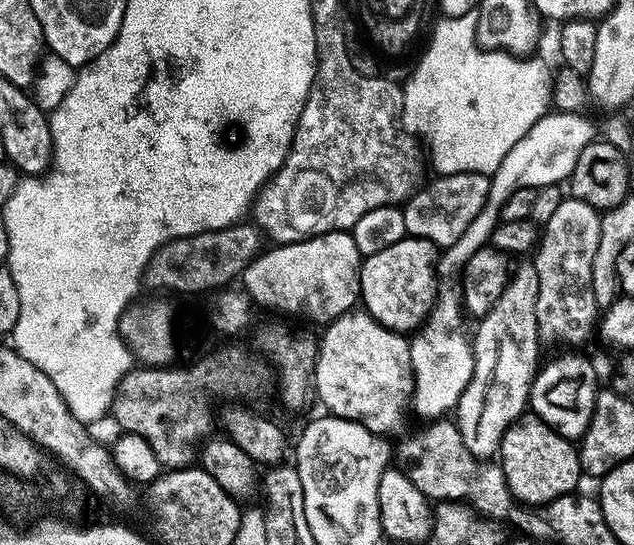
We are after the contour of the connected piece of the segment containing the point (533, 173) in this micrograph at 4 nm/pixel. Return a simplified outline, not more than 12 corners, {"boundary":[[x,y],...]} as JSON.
{"boundary":[[555,109],[490,175],[487,200],[438,256],[422,330],[462,330],[463,269],[490,244],[519,188],[568,180],[598,138],[585,113]]}

